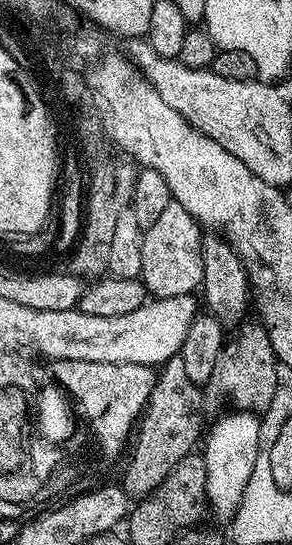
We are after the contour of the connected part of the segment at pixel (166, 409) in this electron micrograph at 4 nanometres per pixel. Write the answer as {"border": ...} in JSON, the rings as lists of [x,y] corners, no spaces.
{"border":[[[177,356],[158,367],[155,387],[134,431],[131,459],[121,479],[128,499],[138,500],[153,493],[161,480],[165,480],[165,476],[169,476],[169,472],[200,445],[205,422],[203,426],[203,394],[199,390],[202,390],[200,383],[189,380],[185,364]]]}

